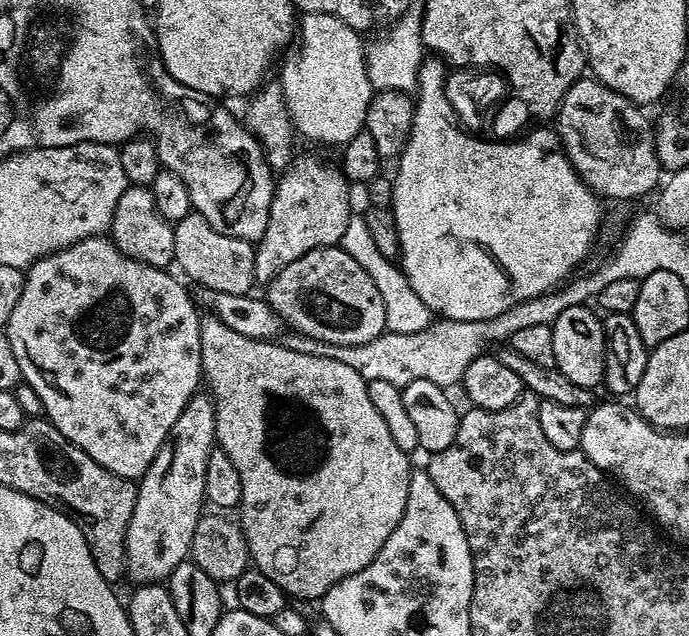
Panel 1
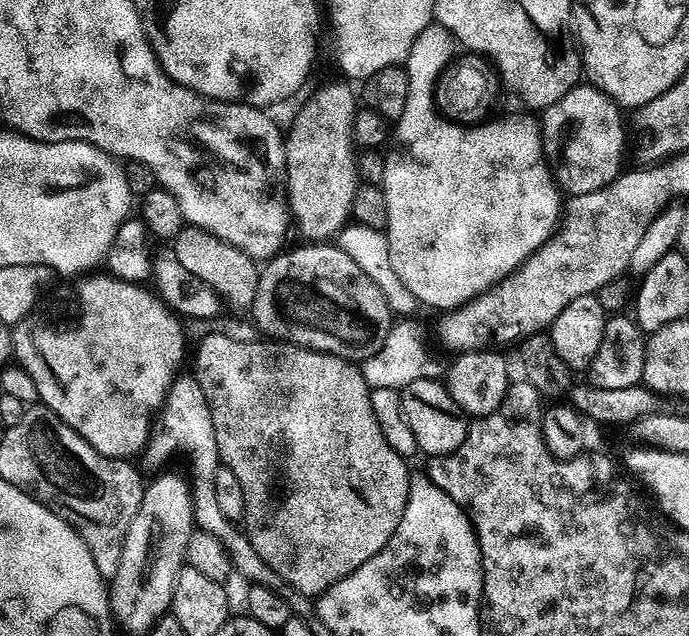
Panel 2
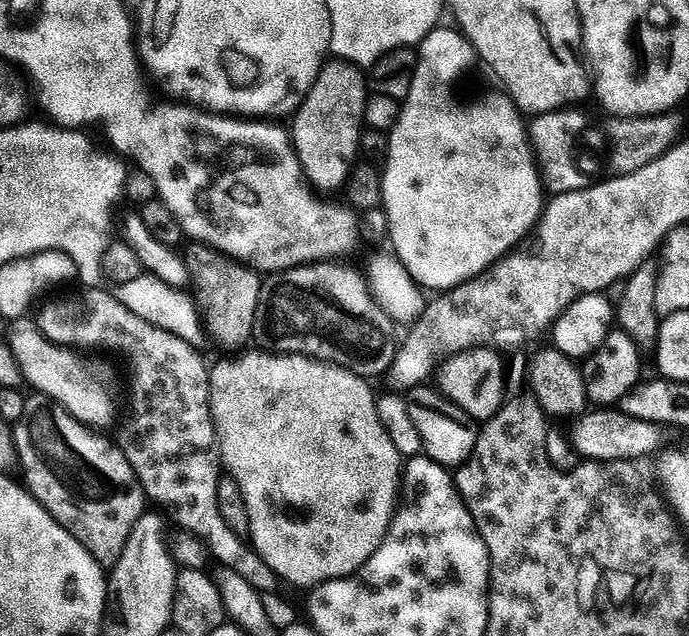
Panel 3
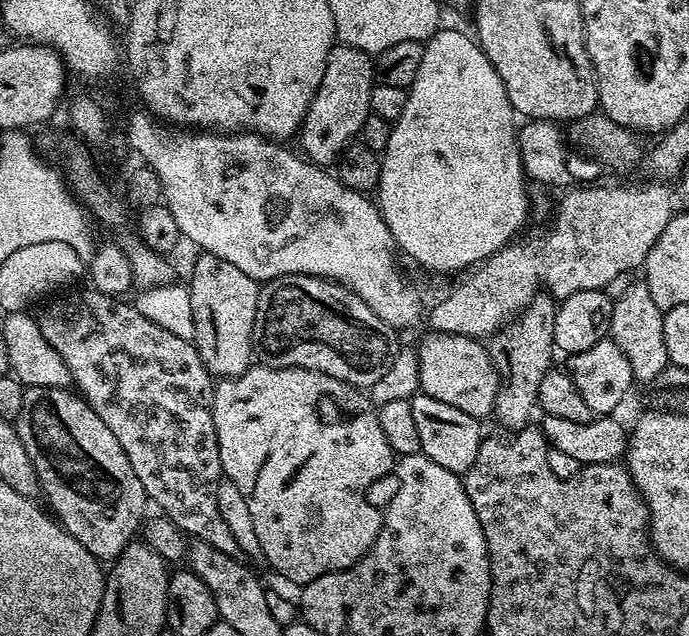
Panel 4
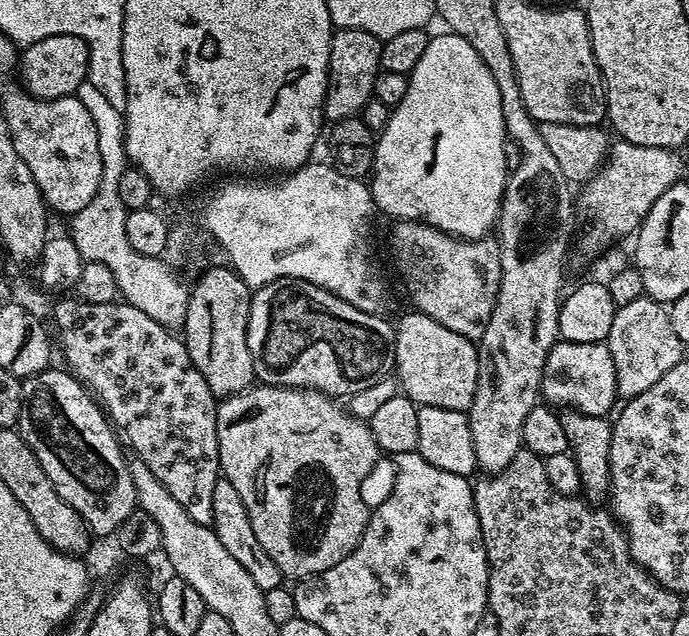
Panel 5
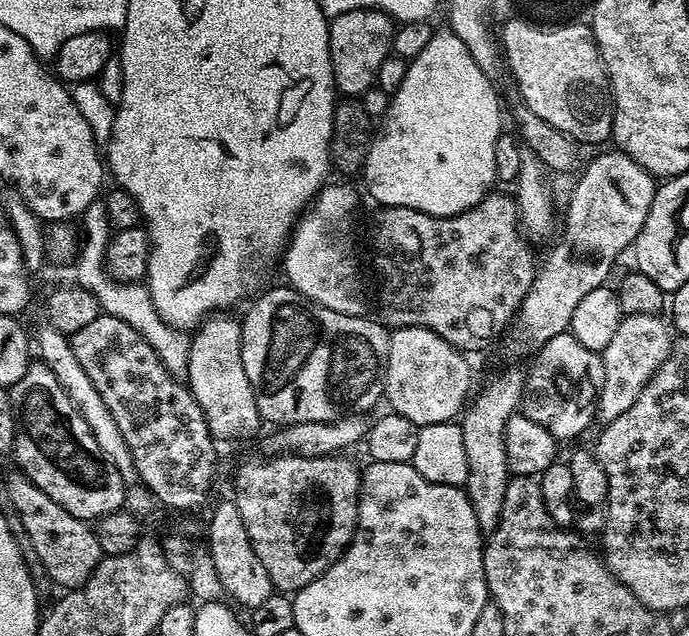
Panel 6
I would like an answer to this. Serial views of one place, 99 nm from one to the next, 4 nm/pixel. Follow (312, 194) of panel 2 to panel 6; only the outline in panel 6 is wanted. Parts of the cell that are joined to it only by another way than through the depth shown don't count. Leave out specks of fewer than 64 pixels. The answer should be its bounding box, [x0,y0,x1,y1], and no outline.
[328,9,396,98]

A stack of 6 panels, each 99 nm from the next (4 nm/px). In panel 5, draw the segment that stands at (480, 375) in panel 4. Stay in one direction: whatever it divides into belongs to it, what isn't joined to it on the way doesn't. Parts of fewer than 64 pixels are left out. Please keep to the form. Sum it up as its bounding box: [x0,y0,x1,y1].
[394,310,478,413]

